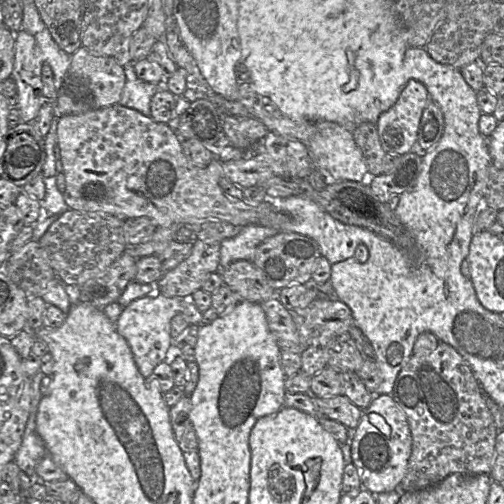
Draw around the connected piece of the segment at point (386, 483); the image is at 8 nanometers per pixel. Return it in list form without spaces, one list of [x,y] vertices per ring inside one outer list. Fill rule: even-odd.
[[[389,394],[374,395],[368,408],[363,410],[358,426],[351,431],[351,458],[361,479],[362,487],[373,494],[390,492],[399,489],[400,483],[406,473],[409,457],[412,450],[412,436],[407,417],[403,410]],[[369,413],[381,415],[391,428],[389,435],[383,434],[369,421]]]

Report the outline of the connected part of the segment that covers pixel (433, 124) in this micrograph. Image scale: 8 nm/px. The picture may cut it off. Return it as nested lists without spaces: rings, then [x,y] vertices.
[[[430,99],[423,110],[417,144],[422,154],[430,151],[441,139],[444,133],[444,116],[438,104]]]

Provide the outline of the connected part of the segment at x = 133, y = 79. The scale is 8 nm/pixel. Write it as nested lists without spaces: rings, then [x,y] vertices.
[[[134,63],[123,66],[125,73],[125,85],[119,100],[119,104],[135,109],[145,117],[151,117],[150,104],[154,94],[163,84],[154,84],[139,79],[134,70]]]

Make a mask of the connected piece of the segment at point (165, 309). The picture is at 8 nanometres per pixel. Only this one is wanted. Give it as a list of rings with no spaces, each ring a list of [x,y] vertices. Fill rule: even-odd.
[[[153,291],[132,301],[122,309],[116,322],[116,329],[128,343],[135,363],[145,378],[148,378],[160,363],[171,356],[171,320],[177,314],[182,314],[189,324],[201,325],[203,314],[197,309],[191,298],[166,297],[160,292]]]

